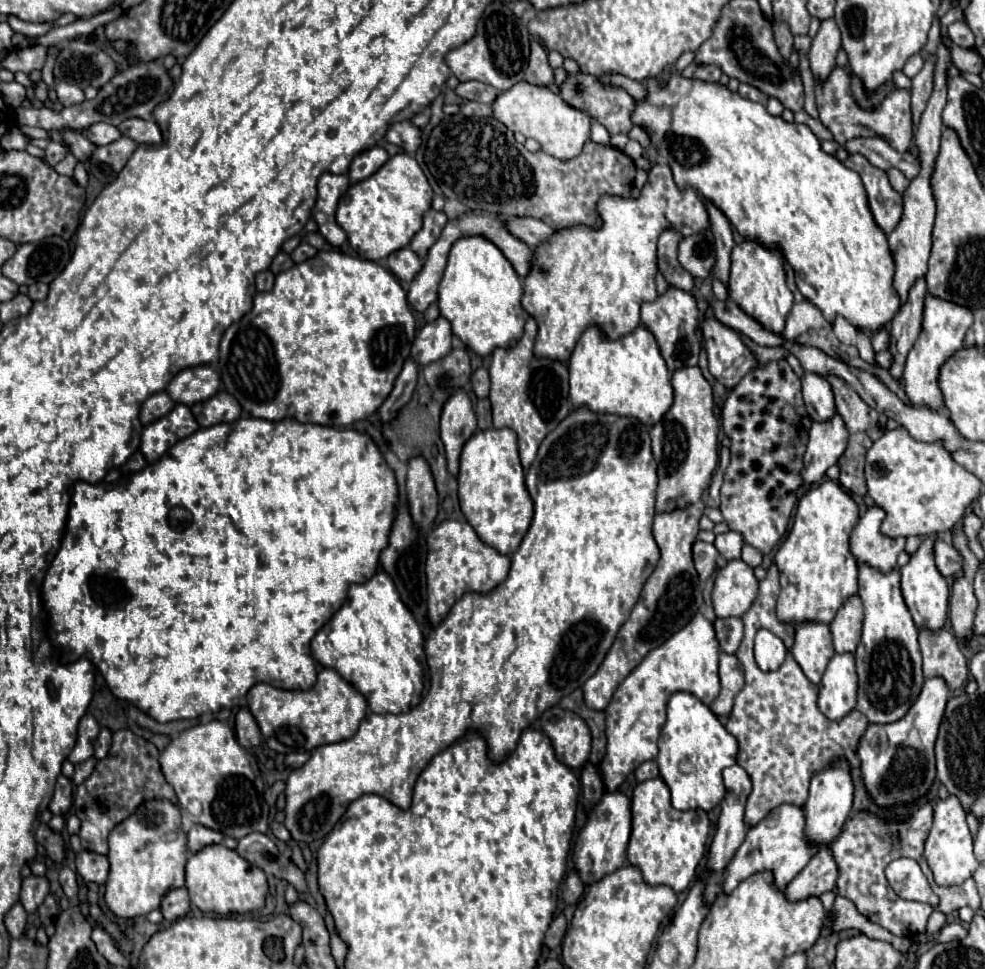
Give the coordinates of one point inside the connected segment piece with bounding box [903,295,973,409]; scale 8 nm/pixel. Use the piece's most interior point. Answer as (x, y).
(944, 325)

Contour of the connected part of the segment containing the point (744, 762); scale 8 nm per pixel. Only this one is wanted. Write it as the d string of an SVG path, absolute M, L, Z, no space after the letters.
M773 563L767 569L767 577L759 581L759 595L741 617L745 625L745 637L737 649L737 659L745 671L745 685L737 693L733 711L729 713L727 731L737 737L739 753L737 763L749 773L753 791L745 807L745 825L757 825L771 809L781 803L805 805L809 779L813 773L825 769L835 757L847 757L851 767L859 765L857 743L867 727L867 717L853 709L839 721L829 721L817 709L817 685L813 685L793 655L787 655L785 663L777 671L761 671L753 657L753 639L759 629L767 629L777 637L793 637L795 627L781 623L775 615L775 599L779 595L779 569Z

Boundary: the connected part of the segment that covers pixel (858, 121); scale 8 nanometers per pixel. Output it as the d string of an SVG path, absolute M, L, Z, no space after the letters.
M835 67L827 79L815 81L815 97L821 123L833 133L835 141L845 145L855 137L879 135L887 139L899 153L909 151L913 141L913 121L911 121L911 93L907 89L893 89L873 111L865 111L857 105L851 93L851 77L843 67Z

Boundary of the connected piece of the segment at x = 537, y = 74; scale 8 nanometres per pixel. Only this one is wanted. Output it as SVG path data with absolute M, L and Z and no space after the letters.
M531 39L531 55L529 55L529 65L525 69L525 79L535 85L551 85L553 83L553 69L549 67L547 51L535 39Z

